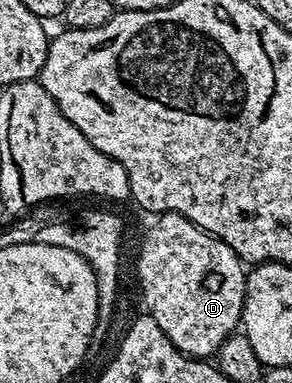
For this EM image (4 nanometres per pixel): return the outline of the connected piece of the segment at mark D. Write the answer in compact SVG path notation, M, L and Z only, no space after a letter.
M162 214L145 234L141 251L137 254L137 278L141 281L141 294L145 297L144 309L163 328L167 340L179 352L190 358L209 360L216 355L223 340L234 337L241 324L243 300L245 299L246 267L233 249L205 230L199 229L191 220L178 214Z

